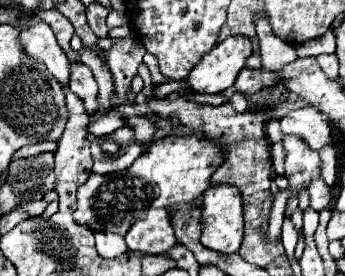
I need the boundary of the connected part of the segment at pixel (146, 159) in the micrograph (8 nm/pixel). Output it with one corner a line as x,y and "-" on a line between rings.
166,136
154,140
130,168
106,176
92,174
88,182
78,188
74,220
94,232
114,232
124,236
150,208
170,208
202,196
220,162
222,152
212,140
198,136

